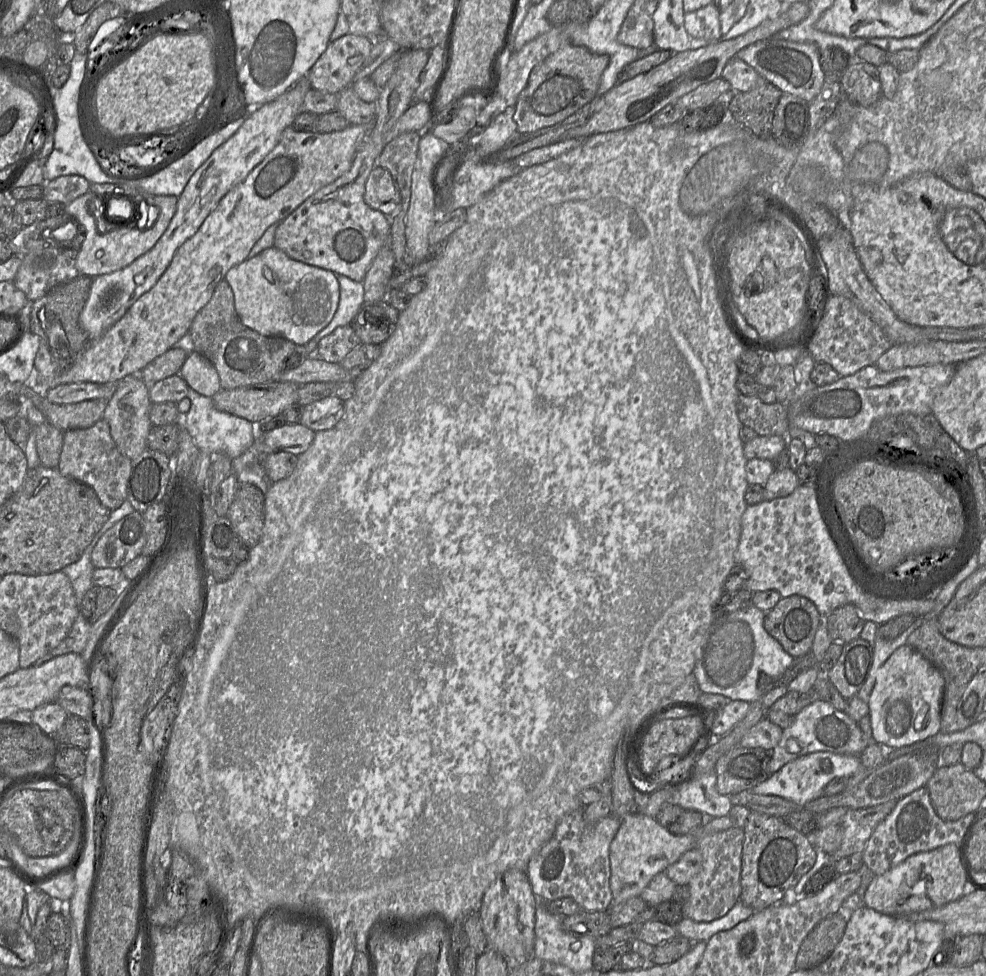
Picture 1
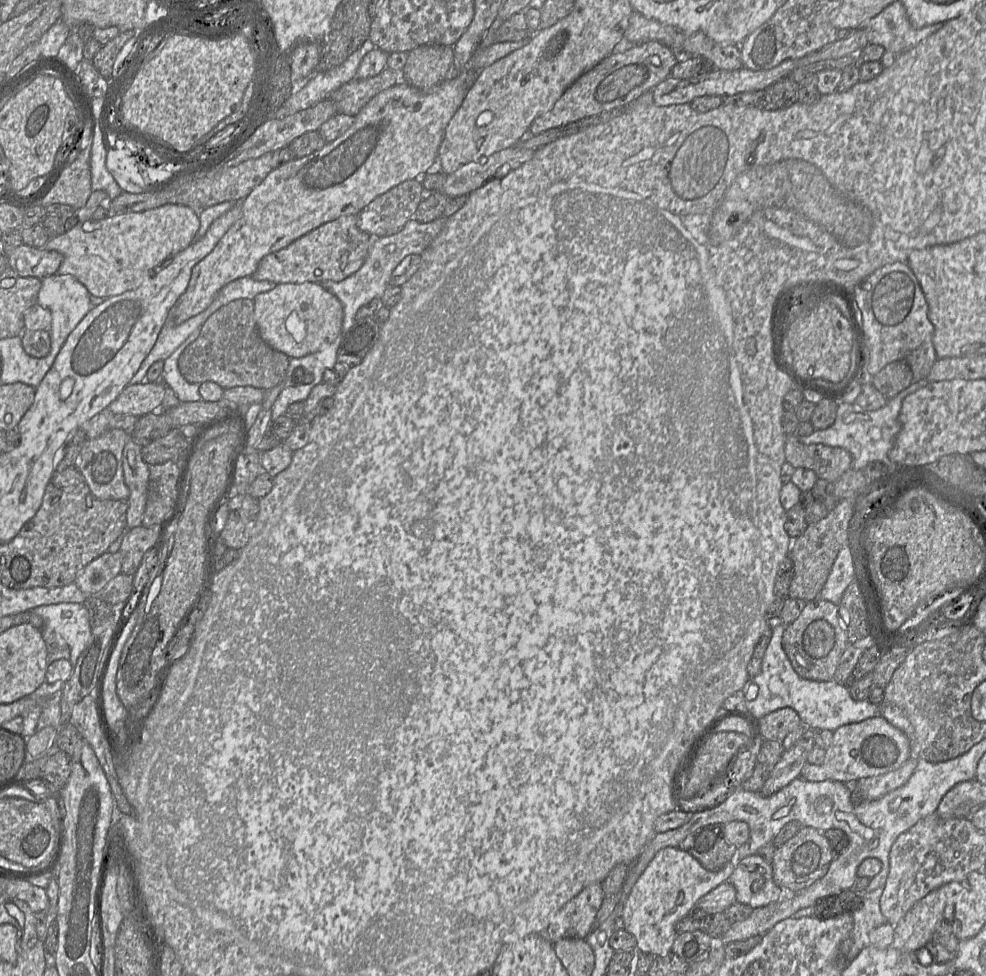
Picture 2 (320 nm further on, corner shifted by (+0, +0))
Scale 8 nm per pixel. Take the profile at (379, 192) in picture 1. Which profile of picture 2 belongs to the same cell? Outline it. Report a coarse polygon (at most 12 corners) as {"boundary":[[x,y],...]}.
{"boundary":[[421,179],[372,200],[357,226],[374,238],[395,234],[425,194]]}

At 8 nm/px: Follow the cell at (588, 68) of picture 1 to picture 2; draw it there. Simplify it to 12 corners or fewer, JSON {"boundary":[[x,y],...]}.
{"boundary":[[659,41],[612,52],[528,135],[629,105],[683,55]]}

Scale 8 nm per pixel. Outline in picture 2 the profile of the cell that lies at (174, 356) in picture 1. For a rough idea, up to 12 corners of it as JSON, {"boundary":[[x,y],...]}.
{"boundary":[[130,383],[108,406],[136,417],[158,411],[166,387]]}

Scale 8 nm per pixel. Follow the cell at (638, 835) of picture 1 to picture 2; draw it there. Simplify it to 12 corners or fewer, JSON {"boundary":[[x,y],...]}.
{"boundary":[[679,847],[659,850],[621,924],[638,951],[672,952],[677,923],[728,882]]}

